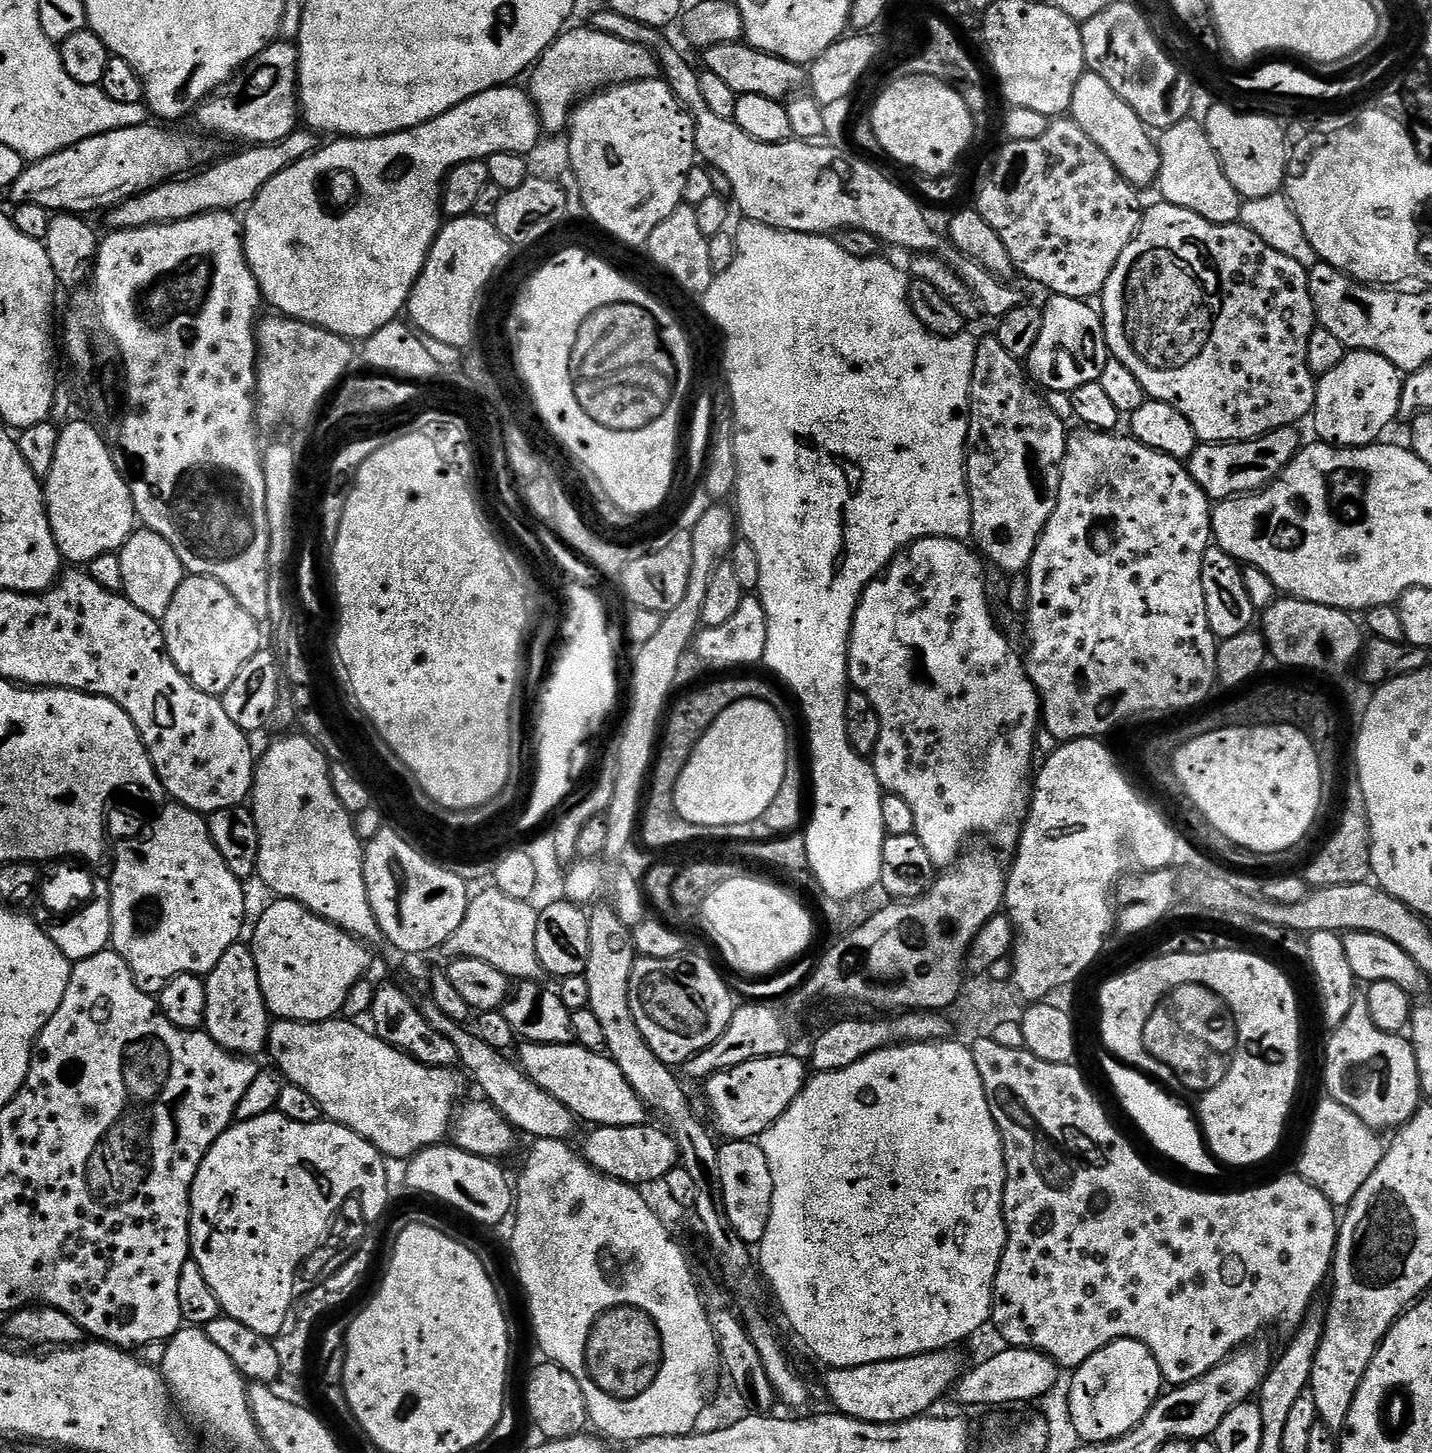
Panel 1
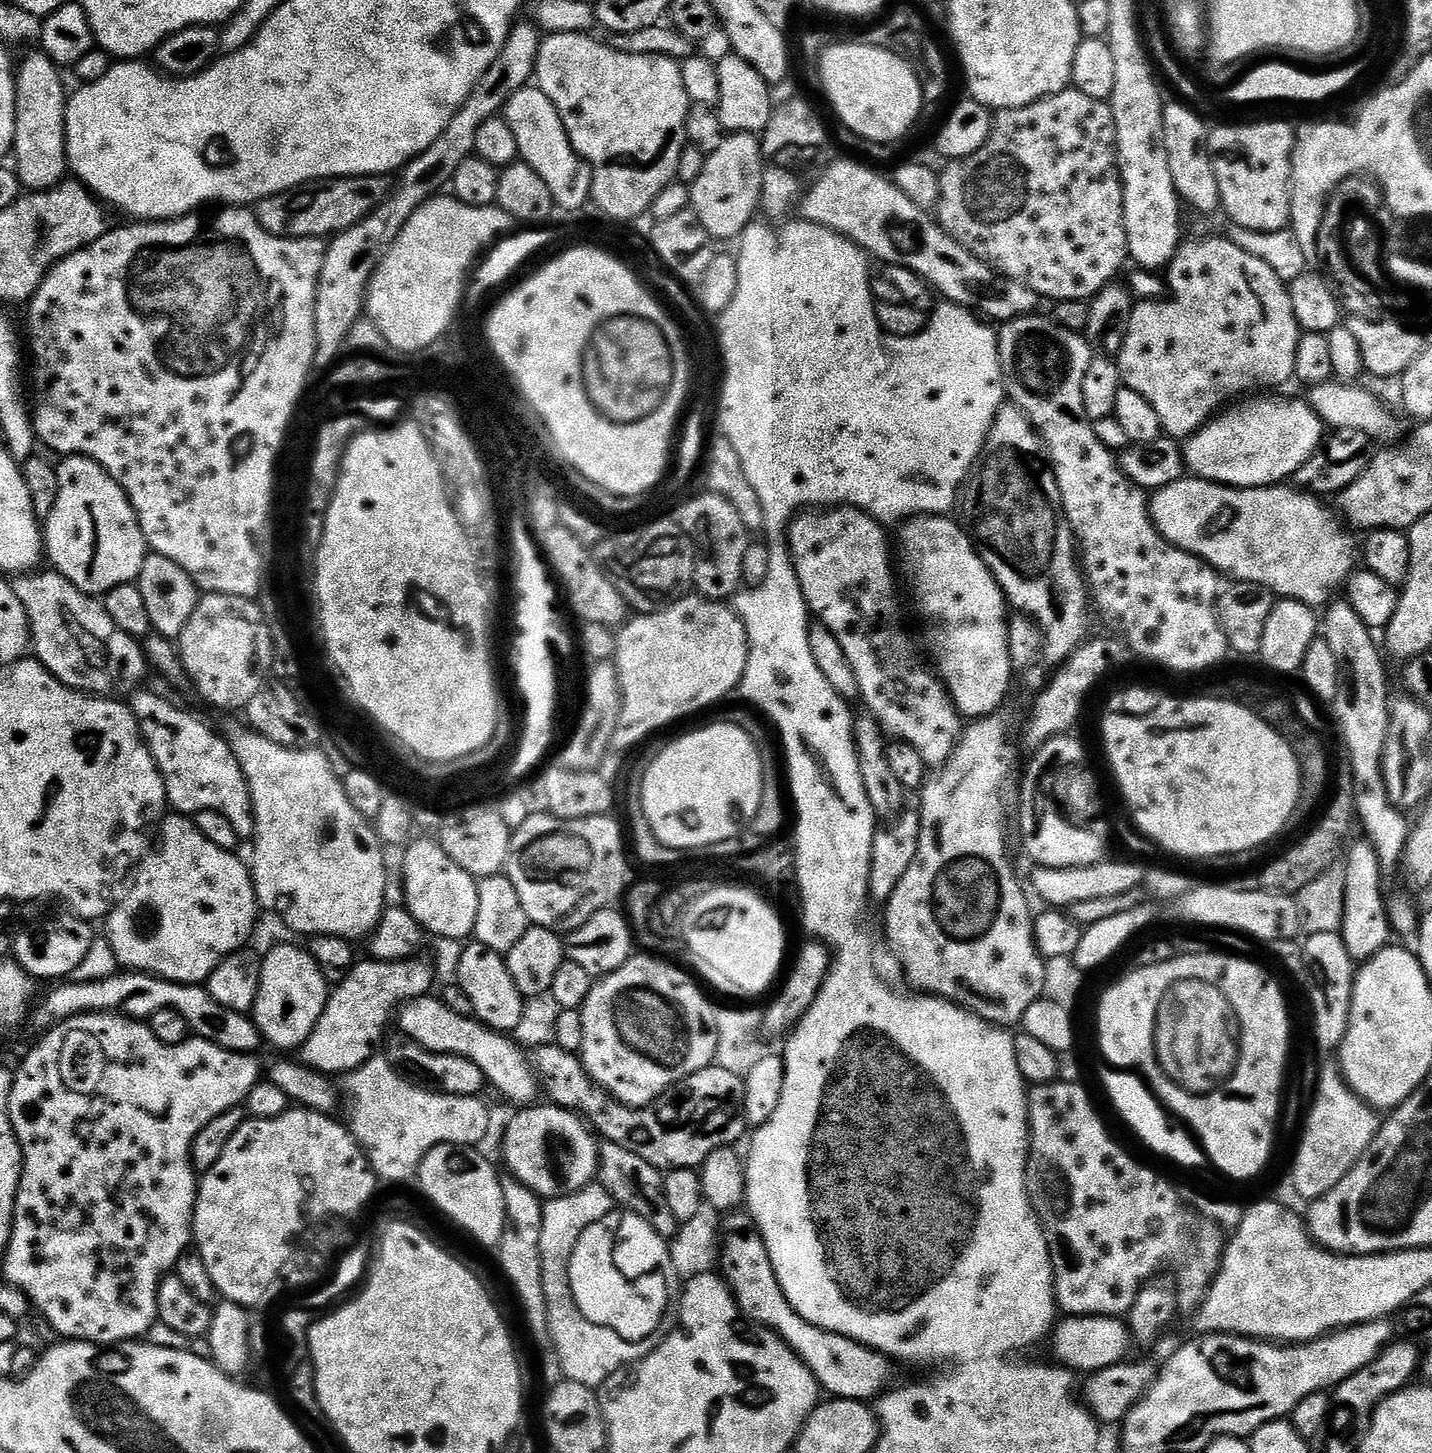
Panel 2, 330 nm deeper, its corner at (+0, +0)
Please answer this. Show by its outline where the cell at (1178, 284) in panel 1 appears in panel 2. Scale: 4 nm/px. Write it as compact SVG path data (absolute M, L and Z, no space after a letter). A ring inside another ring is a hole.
M1223 235L1220 236L1204 236L1201 240L1185 239L1181 243L1176 257L1168 263L1166 269L1166 288L1170 295L1159 300L1142 300L1133 307L1130 316L1130 330L1126 332L1126 342L1122 342L1118 353L1123 387L1138 390L1150 402L1150 406L1154 406L1164 427L1163 435L1177 442L1187 441L1189 436L1193 436L1198 429L1203 428L1229 402L1243 397L1245 394L1255 393L1257 390L1279 389L1276 388L1279 384L1286 383L1288 379L1291 381L1296 374L1294 358L1298 354L1298 342L1302 329L1296 321L1294 306L1290 302L1289 285L1280 280L1278 274L1274 274L1274 270L1270 270L1270 266L1266 266L1266 262L1262 262L1262 258L1254 258L1254 254L1242 250L1242 246L1238 246L1233 240L1229 240Z

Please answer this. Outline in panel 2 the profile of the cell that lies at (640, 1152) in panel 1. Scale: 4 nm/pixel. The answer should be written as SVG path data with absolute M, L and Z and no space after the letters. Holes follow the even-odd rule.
M551 1102L539 1104L521 1107L504 1128L504 1160L512 1171L509 1173L541 1198L580 1192L597 1179L600 1171L597 1133L570 1108L557 1108Z

